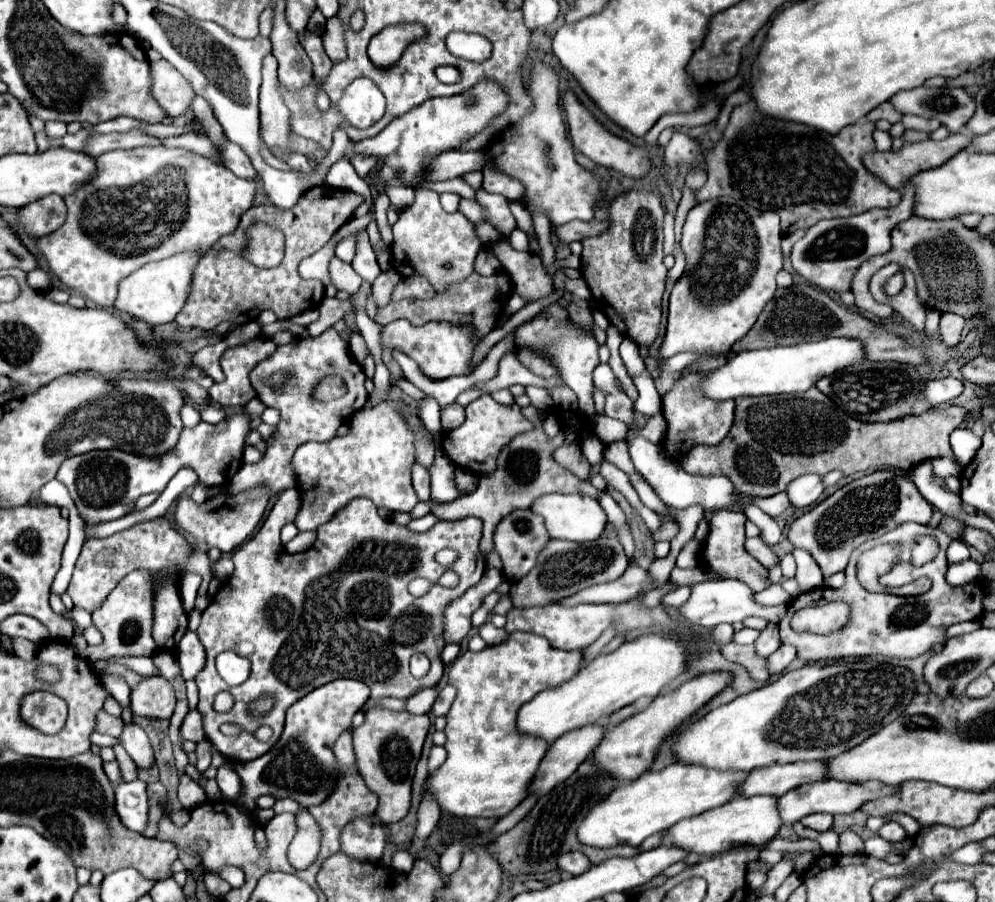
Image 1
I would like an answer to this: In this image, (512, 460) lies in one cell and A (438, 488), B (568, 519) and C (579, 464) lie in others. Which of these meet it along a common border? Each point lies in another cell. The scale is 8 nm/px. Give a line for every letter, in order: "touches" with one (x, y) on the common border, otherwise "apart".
A: touches (450, 500)
B: touches (564, 493)
C: touches (562, 465)

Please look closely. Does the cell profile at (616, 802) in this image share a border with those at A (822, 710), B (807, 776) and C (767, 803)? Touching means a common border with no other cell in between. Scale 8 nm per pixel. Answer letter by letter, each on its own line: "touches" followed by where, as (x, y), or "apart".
A: touches (712, 768)
B: touches (743, 783)
C: touches (701, 813)

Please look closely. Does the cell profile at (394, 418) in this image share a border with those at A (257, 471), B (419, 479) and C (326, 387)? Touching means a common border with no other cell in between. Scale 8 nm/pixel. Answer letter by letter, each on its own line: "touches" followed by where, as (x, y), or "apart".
A: touches (295, 451)
B: touches (412, 484)
C: apart

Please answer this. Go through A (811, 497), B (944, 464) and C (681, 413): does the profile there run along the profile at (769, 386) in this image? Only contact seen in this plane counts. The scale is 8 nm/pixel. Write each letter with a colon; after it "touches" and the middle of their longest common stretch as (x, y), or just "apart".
A: apart
B: apart
C: touches (709, 397)

